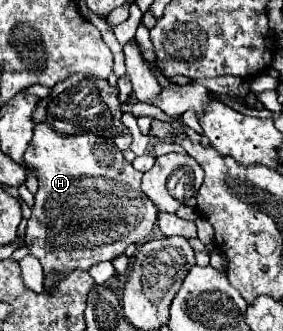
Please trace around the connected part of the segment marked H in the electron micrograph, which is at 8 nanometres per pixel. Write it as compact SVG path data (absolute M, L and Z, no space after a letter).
M38 123L34 125L34 137L24 153L24 163L26 167L34 167L38 177L38 191L34 195L24 243L30 255L44 267L44 289L48 293L54 293L58 277L64 277L74 269L90 269L94 263L110 261L122 255L130 243L142 243L150 235L158 209L140 189L142 173L124 159L112 139L96 133L58 135L50 125Z

